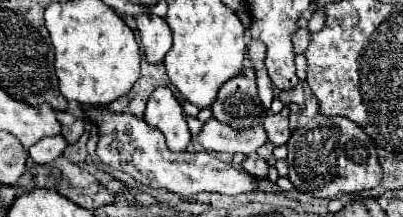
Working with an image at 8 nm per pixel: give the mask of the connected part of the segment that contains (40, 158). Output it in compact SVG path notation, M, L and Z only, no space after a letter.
M54 135L54 137L44 137L40 139L36 145L32 145L32 149L28 151L30 157L36 161L36 163L48 163L48 161L54 161L56 157L60 157L66 149L68 141L62 137L62 135Z

